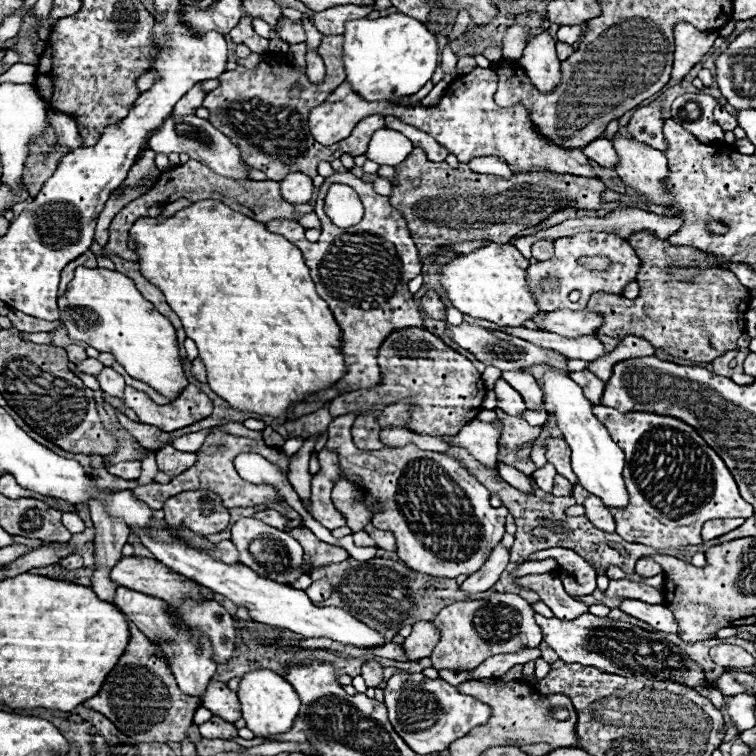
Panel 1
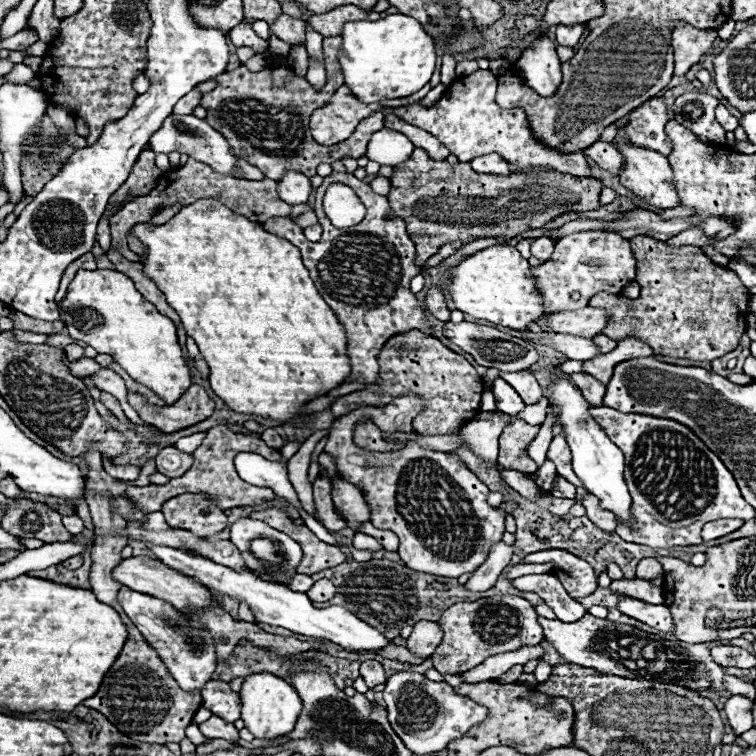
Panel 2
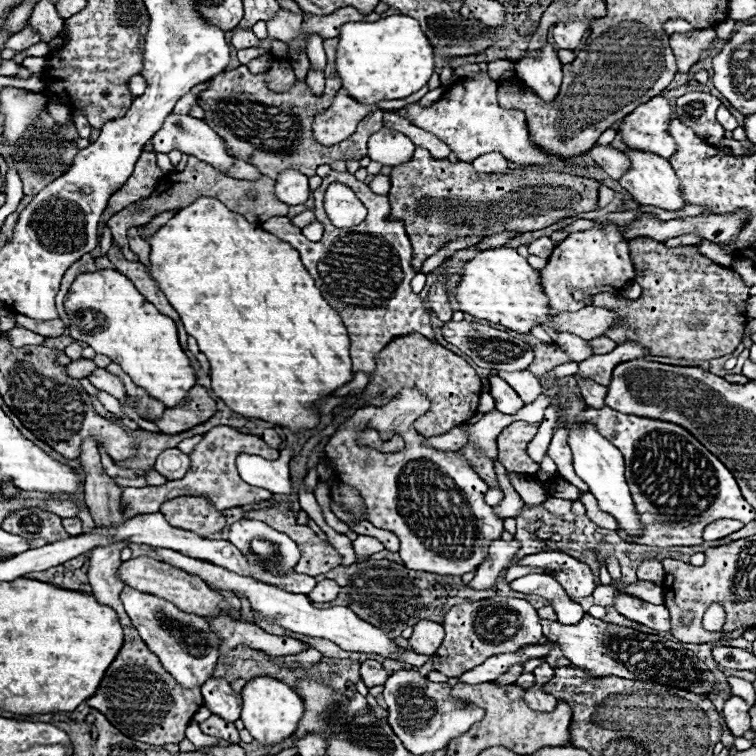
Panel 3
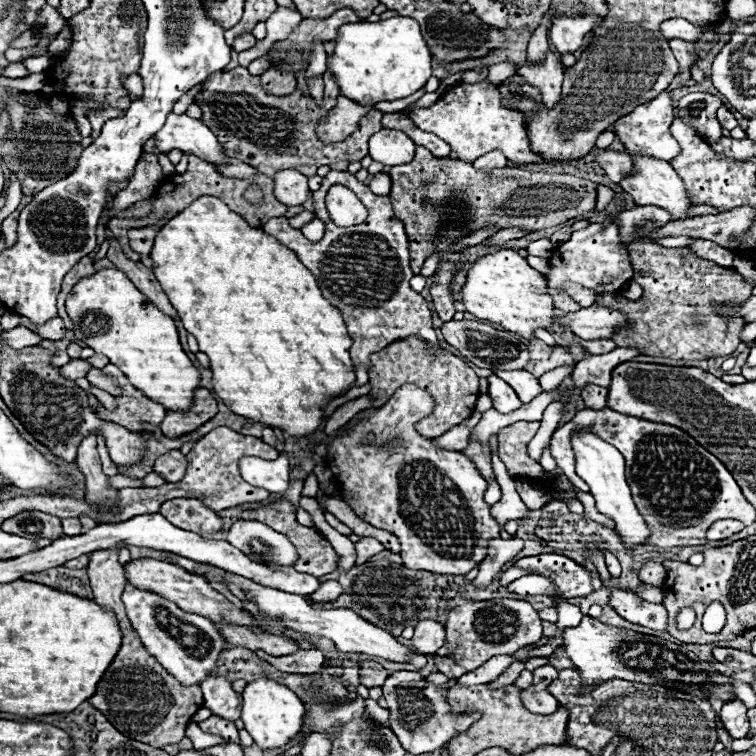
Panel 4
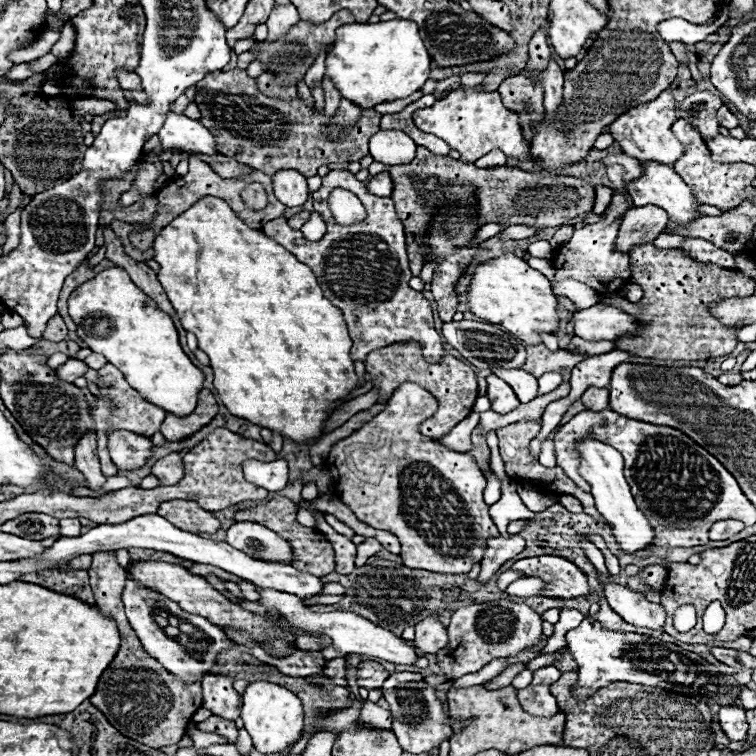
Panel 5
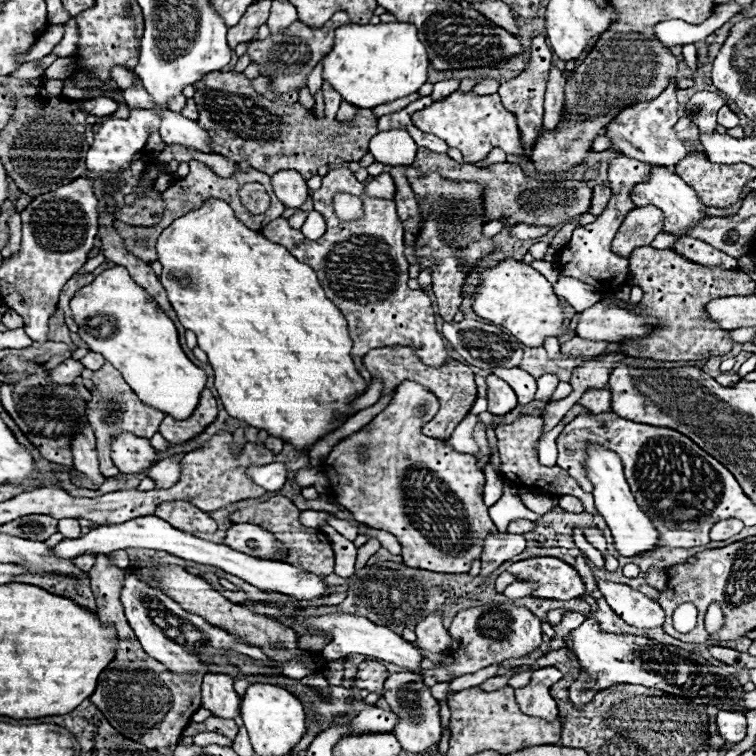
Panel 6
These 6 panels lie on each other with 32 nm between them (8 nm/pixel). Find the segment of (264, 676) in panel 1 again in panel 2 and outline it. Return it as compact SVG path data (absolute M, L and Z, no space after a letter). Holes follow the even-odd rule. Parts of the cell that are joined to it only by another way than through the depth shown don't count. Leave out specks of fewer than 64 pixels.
M274 674L248 676L242 684L240 698L242 698L242 720L246 728L258 740L266 740L266 742L278 742L282 736L292 732L292 728L296 726L296 718L300 716L300 710L302 710L302 702L296 690Z

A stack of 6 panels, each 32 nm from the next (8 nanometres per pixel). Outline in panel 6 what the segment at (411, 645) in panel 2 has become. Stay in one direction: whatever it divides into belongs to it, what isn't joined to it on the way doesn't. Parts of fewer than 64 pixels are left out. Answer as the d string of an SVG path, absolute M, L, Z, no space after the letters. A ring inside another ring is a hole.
M442 612L428 614L422 622L416 624L416 636L418 636L418 648L424 652L442 652L452 646L452 638L448 630L442 626Z

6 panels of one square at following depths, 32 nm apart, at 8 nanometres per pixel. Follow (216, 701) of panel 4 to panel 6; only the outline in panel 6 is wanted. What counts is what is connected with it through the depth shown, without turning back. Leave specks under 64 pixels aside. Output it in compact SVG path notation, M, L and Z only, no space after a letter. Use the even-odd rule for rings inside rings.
M208 672L202 682L202 708L218 718L236 718L240 714L240 696L234 692L234 678Z

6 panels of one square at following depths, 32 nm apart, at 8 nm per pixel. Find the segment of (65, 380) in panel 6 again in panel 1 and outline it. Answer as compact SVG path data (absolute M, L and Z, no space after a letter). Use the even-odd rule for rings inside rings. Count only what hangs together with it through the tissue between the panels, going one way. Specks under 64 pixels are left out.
M86 358L82 364L74 364L72 366L74 368L74 372L84 372L84 374L100 374L100 370L104 368L96 358Z

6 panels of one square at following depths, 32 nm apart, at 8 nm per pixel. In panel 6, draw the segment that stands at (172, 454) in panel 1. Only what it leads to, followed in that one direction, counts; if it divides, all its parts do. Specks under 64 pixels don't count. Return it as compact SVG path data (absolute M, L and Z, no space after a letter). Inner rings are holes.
M170 456L170 458L160 460L158 464L154 464L154 466L150 468L148 478L152 478L152 480L156 482L156 490L174 486L174 484L178 482L178 478L180 478L178 458L176 458L176 456Z

